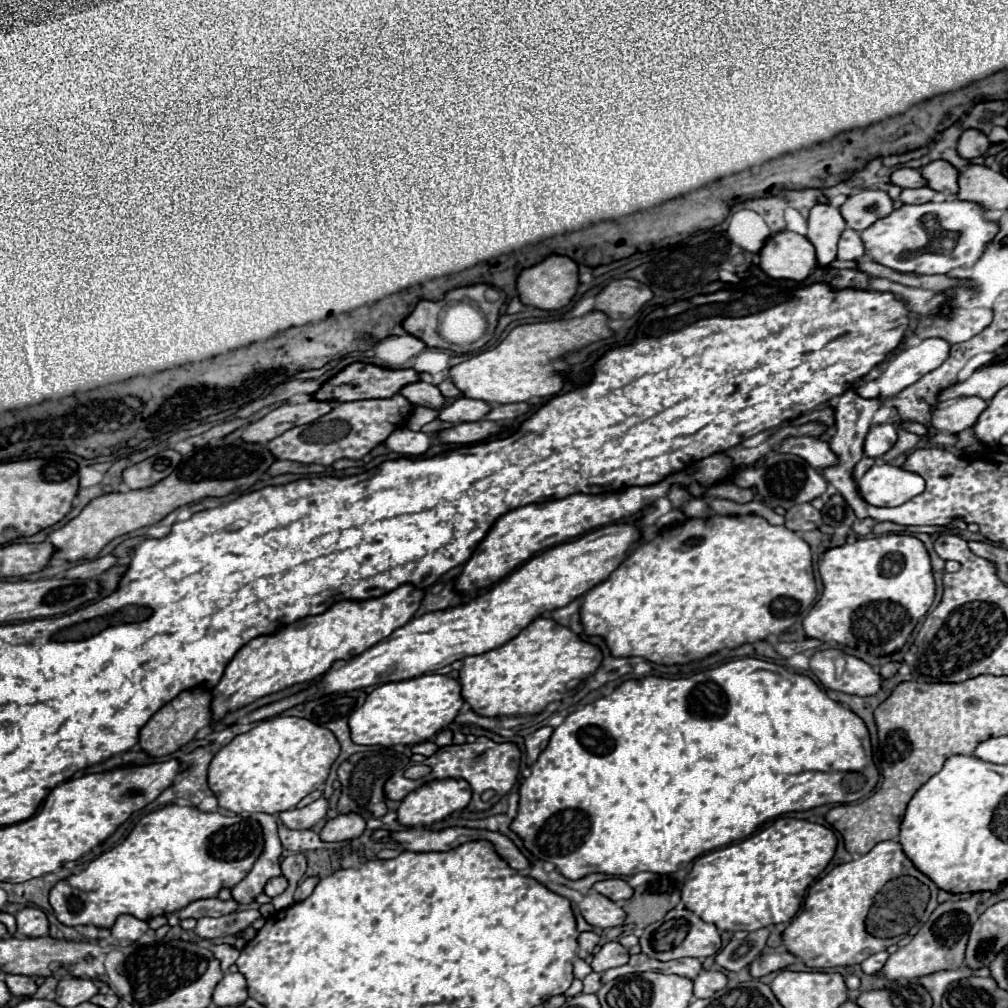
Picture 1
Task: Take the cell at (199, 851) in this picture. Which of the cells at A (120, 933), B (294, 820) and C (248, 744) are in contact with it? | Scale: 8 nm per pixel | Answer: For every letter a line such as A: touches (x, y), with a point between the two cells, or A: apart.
A: touches (128, 914)
B: apart
C: touches (235, 813)

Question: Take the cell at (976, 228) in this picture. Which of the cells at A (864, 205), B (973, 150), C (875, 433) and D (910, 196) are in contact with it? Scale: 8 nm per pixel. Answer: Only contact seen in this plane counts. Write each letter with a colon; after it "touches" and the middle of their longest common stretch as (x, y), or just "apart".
A: touches (876, 220)
B: apart
C: apart
D: touches (918, 203)

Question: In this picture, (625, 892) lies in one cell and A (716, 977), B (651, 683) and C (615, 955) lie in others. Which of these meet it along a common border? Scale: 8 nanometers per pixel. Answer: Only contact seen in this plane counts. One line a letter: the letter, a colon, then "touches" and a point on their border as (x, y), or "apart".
A: apart
B: touches (618, 877)
C: apart

